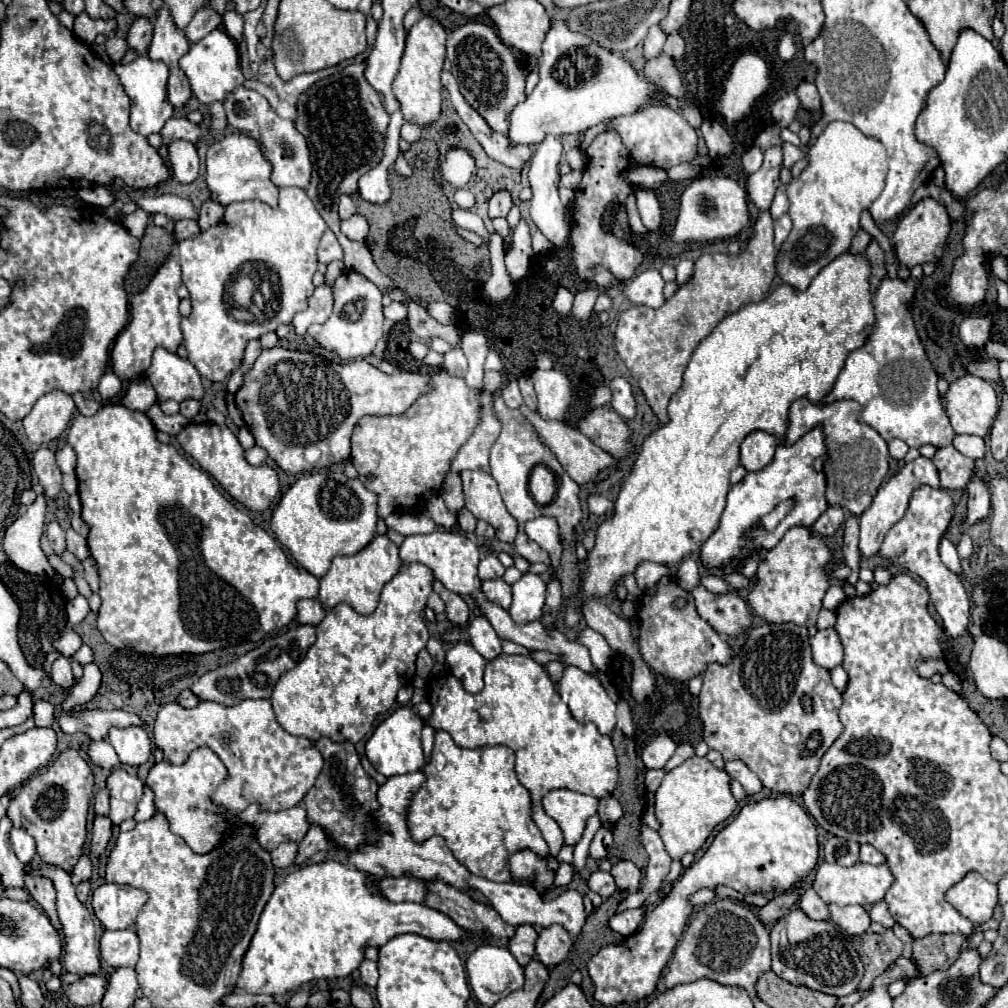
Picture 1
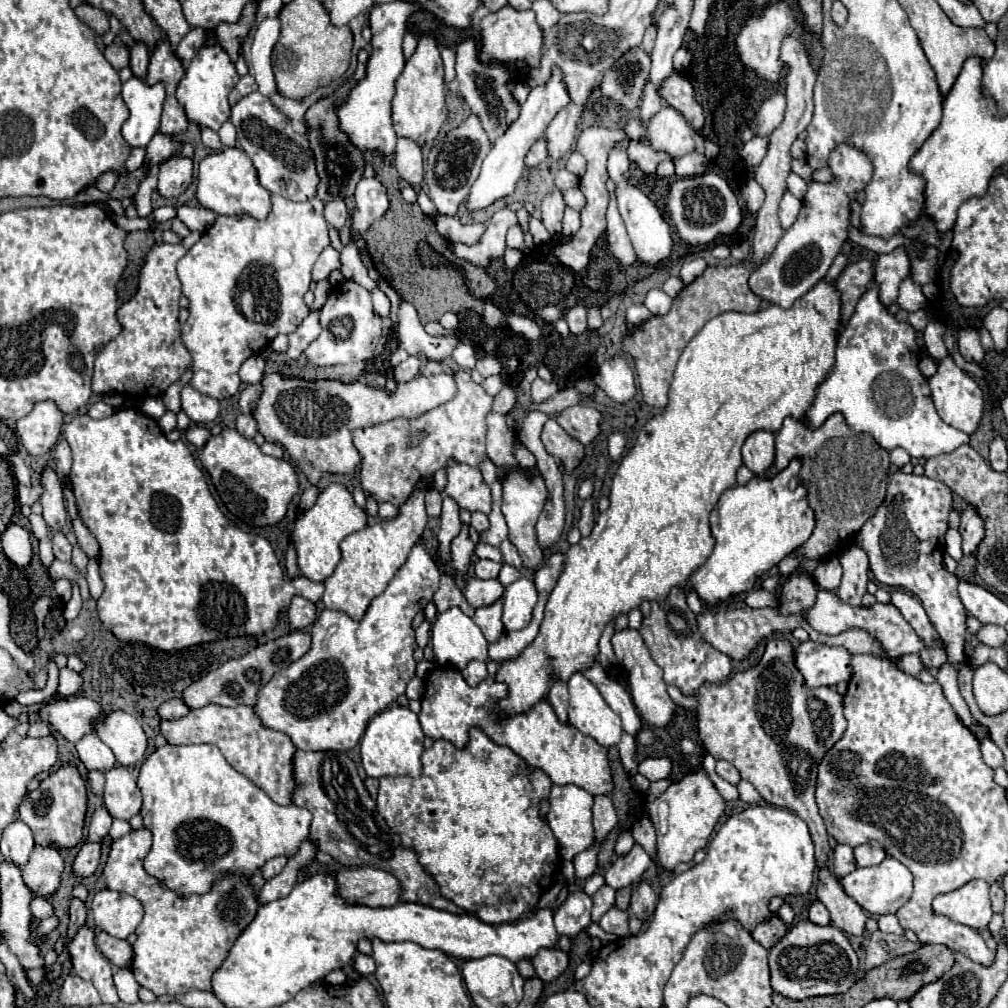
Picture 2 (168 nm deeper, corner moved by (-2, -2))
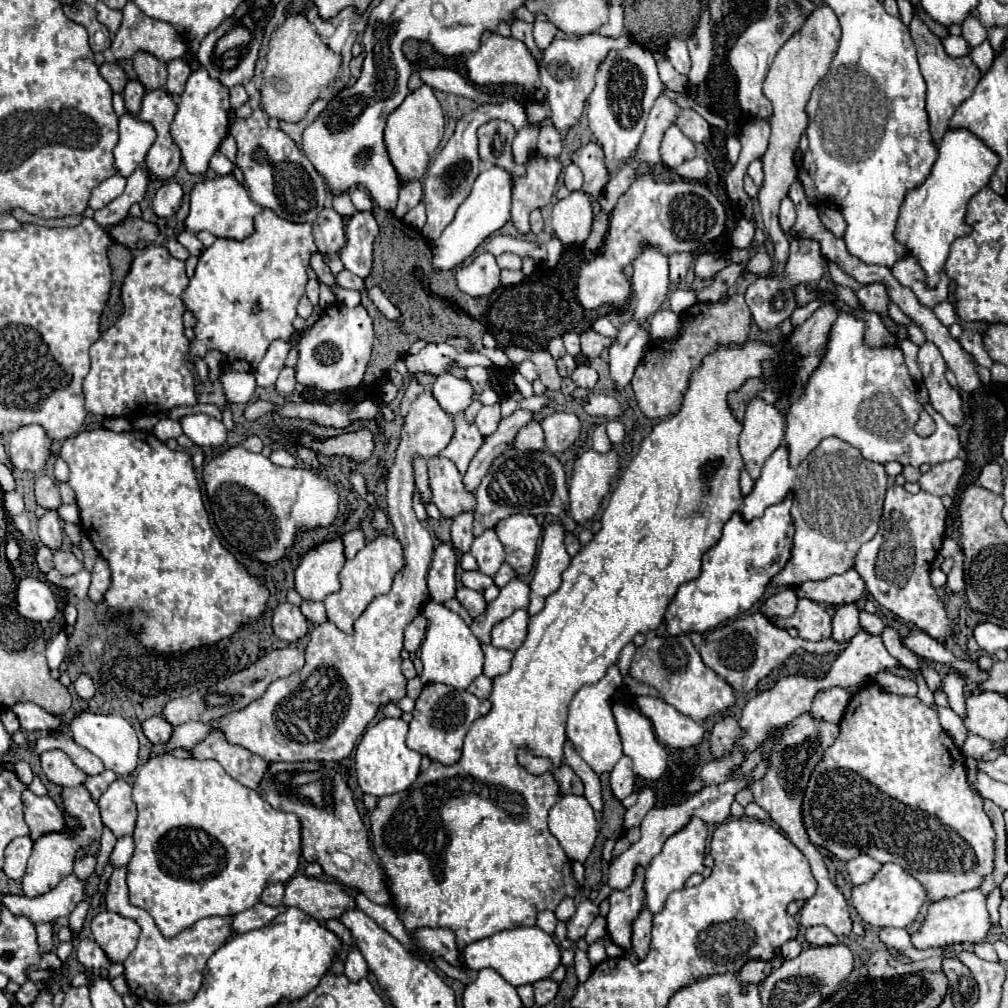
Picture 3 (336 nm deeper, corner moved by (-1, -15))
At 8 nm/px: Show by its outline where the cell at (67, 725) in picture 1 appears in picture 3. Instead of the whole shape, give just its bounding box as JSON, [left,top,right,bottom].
[7,702,63,732]

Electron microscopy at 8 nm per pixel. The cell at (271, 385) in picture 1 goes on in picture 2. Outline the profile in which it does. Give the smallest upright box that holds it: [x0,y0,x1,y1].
[252,373,456,485]

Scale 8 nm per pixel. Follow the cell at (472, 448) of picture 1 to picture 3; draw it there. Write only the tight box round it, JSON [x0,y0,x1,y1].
[471,528,505,576]

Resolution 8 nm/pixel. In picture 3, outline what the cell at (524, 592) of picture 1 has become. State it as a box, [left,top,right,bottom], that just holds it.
[493,608,529,650]

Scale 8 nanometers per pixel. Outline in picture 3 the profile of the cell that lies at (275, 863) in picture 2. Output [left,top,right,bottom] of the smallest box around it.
[261,884,285,906]

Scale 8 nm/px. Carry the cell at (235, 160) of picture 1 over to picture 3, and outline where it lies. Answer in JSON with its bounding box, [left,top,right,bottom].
[185,174,263,240]

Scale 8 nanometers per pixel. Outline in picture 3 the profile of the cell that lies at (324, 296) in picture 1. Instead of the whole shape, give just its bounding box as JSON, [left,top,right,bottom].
[275,366,297,396]

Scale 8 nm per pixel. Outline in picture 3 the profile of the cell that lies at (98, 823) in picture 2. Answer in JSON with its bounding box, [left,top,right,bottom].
[73,852,97,880]

